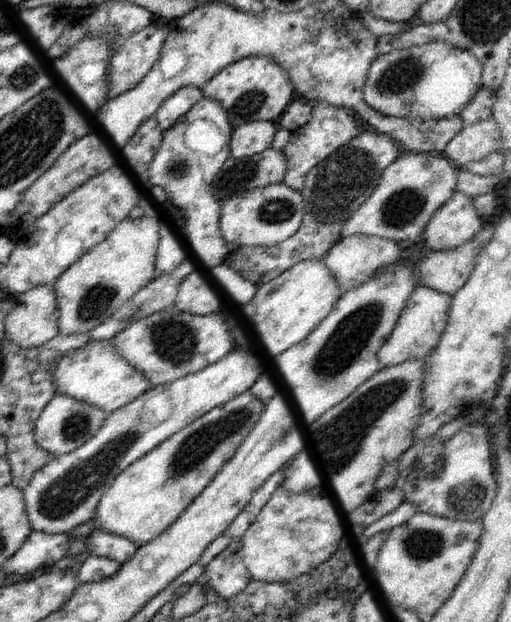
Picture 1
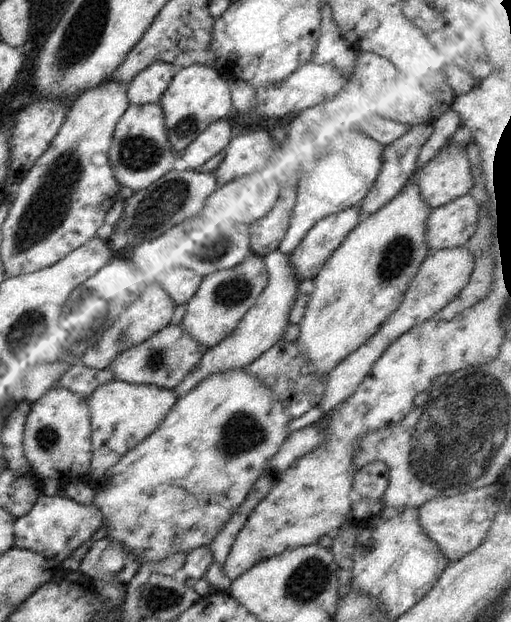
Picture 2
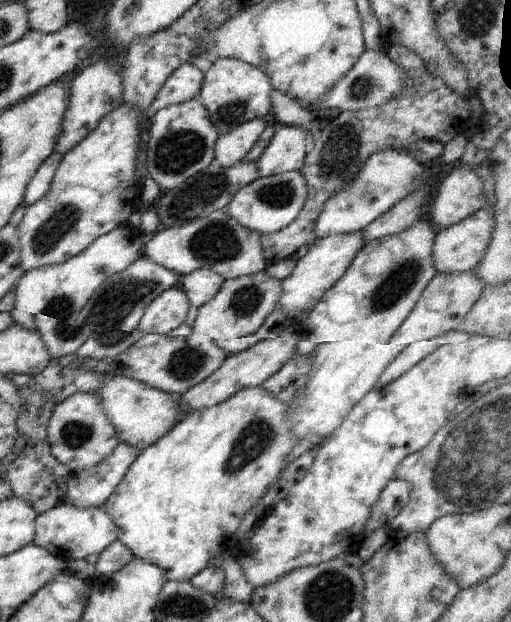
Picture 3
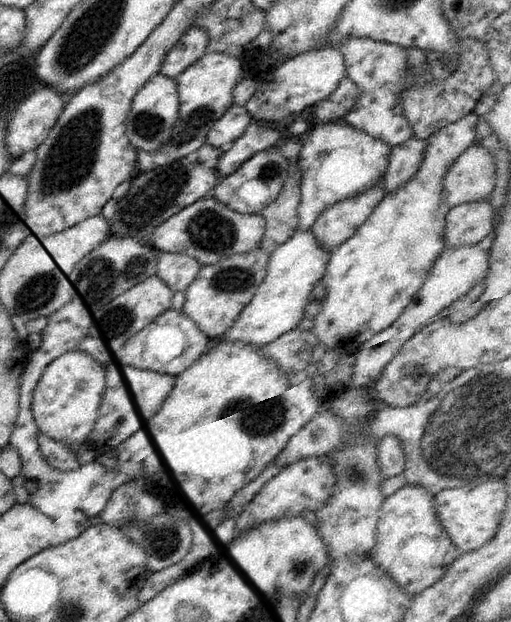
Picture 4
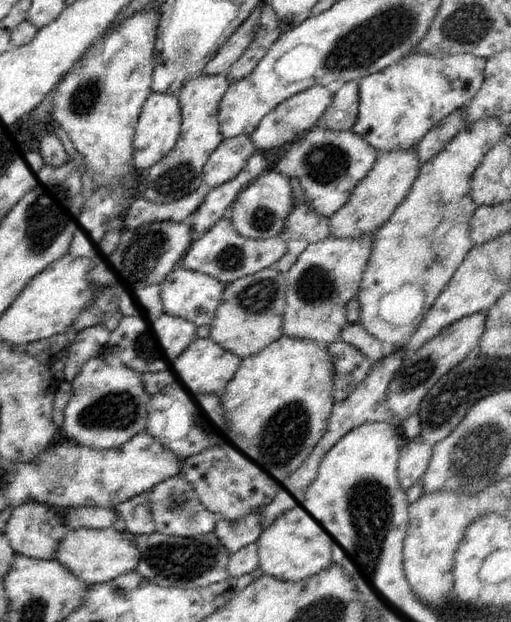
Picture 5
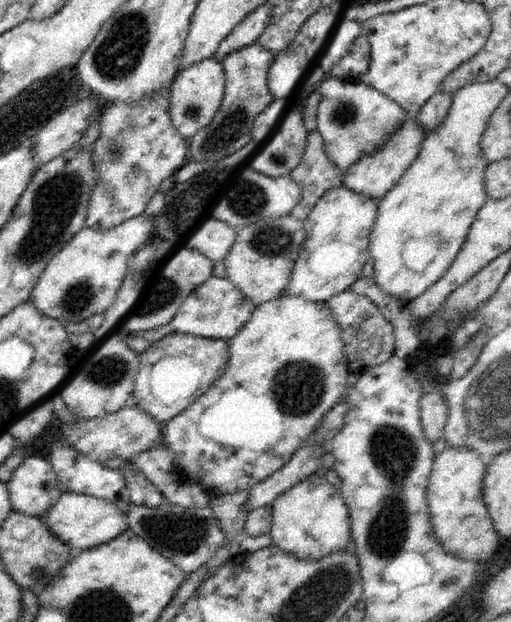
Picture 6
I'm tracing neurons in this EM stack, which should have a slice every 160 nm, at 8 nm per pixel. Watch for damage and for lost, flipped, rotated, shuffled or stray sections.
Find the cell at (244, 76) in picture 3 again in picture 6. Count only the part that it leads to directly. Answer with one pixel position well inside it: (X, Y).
(247, 95)

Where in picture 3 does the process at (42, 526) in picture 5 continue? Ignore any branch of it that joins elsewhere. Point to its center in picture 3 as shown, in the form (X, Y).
(13, 527)

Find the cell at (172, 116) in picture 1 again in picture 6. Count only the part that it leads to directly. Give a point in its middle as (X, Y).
(248, 33)

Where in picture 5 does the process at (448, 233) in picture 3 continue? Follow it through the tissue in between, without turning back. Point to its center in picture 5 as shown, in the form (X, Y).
(487, 223)

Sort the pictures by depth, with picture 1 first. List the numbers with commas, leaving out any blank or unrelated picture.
1, 3, 2, 4, 6, 5

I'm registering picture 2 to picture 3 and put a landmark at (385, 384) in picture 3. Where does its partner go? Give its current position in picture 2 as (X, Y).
(354, 372)

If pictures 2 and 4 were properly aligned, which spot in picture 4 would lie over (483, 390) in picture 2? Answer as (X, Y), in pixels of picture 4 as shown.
(496, 388)

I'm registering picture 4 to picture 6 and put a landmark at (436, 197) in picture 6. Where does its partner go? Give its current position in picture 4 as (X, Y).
(404, 232)

